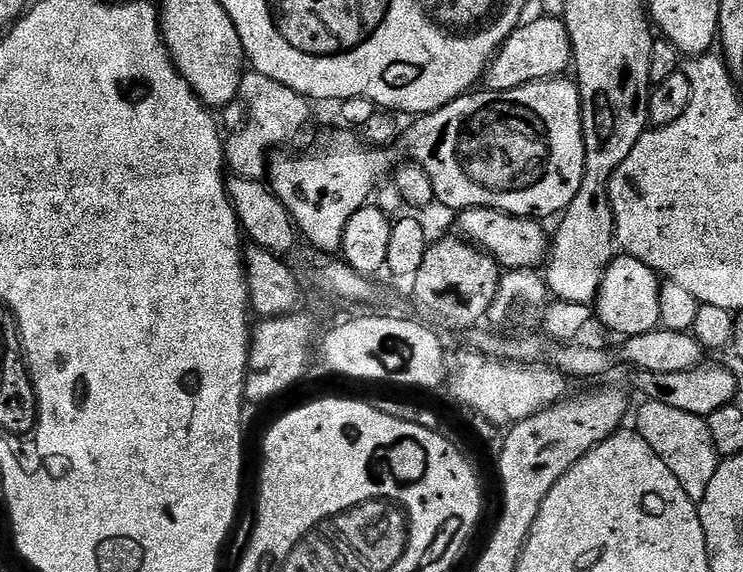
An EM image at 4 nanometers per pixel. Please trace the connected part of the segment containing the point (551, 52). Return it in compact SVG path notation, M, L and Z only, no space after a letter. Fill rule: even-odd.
M540 14L537 20L530 20L513 30L489 64L486 73L487 91L505 92L539 80L555 80L563 77L567 68L569 71L573 67L572 43L563 19L552 14Z

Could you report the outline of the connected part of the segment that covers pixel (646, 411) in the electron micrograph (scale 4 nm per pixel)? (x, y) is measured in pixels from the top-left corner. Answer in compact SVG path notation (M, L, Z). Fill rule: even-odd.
M647 399L638 410L636 418L637 433L646 441L649 451L655 453L669 467L674 478L681 483L682 490L691 501L700 503L706 496L707 487L714 478L714 471L720 461L707 419L703 416L689 414L674 406L663 405Z

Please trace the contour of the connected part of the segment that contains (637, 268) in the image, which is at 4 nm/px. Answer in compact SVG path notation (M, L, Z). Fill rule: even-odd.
M613 255L596 292L595 319L601 320L610 331L617 332L620 338L652 332L660 327L661 283L661 277L653 268L646 266L646 262L638 262L638 258L633 256Z

